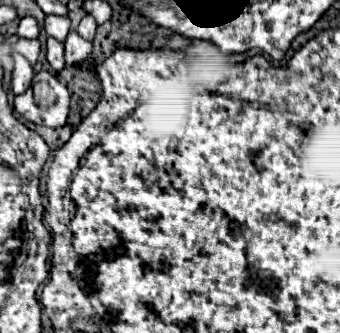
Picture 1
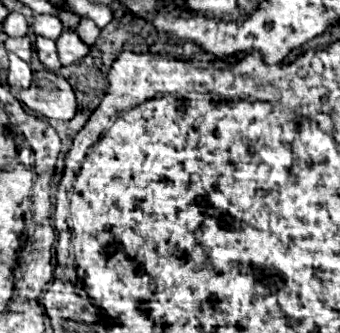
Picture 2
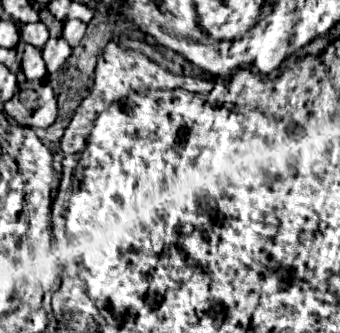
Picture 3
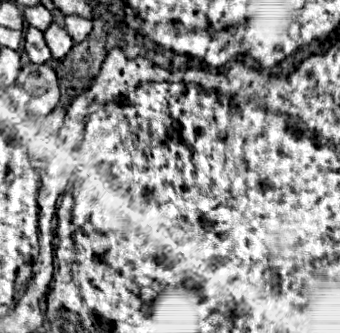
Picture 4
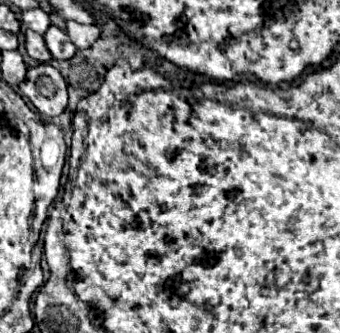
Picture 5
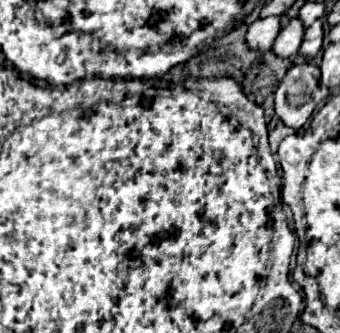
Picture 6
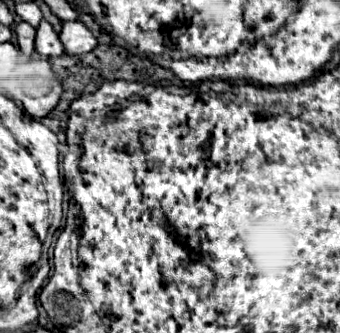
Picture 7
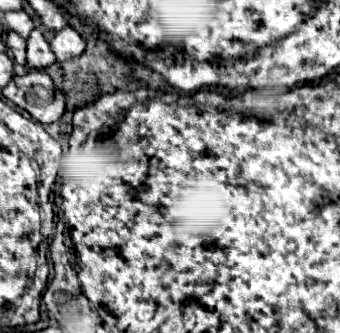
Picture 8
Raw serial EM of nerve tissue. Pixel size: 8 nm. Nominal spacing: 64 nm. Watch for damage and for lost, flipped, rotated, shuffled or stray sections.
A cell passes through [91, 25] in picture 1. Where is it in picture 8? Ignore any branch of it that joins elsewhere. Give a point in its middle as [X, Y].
[68, 45]

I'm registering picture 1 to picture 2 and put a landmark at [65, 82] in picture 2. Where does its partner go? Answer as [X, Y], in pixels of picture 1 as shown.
[61, 85]

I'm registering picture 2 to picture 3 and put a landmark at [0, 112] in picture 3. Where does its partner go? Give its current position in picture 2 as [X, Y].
[17, 100]

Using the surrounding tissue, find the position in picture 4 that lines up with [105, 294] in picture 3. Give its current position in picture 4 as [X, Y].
[98, 301]

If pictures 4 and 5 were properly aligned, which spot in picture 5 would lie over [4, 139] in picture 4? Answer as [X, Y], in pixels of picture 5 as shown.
[6, 135]

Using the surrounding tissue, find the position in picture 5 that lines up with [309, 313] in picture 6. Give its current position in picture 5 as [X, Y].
[23, 318]

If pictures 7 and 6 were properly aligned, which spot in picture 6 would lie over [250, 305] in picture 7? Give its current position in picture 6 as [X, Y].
[91, 301]

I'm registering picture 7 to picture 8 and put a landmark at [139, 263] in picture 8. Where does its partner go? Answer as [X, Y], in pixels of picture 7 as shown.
[142, 267]

